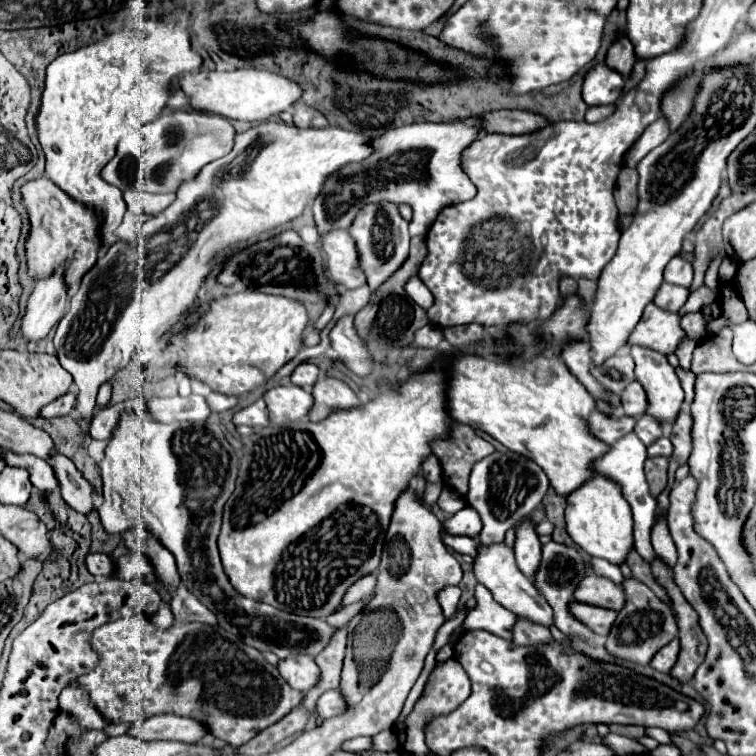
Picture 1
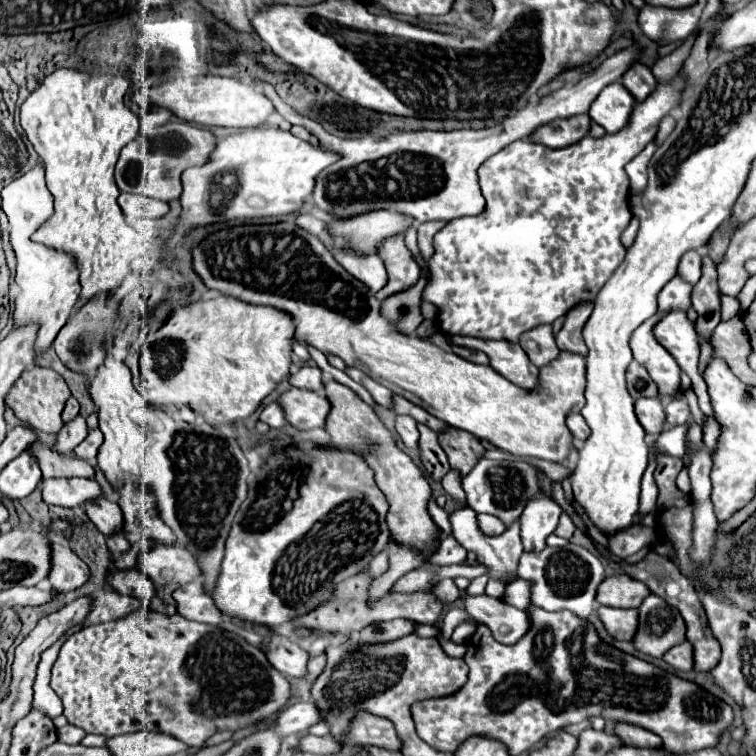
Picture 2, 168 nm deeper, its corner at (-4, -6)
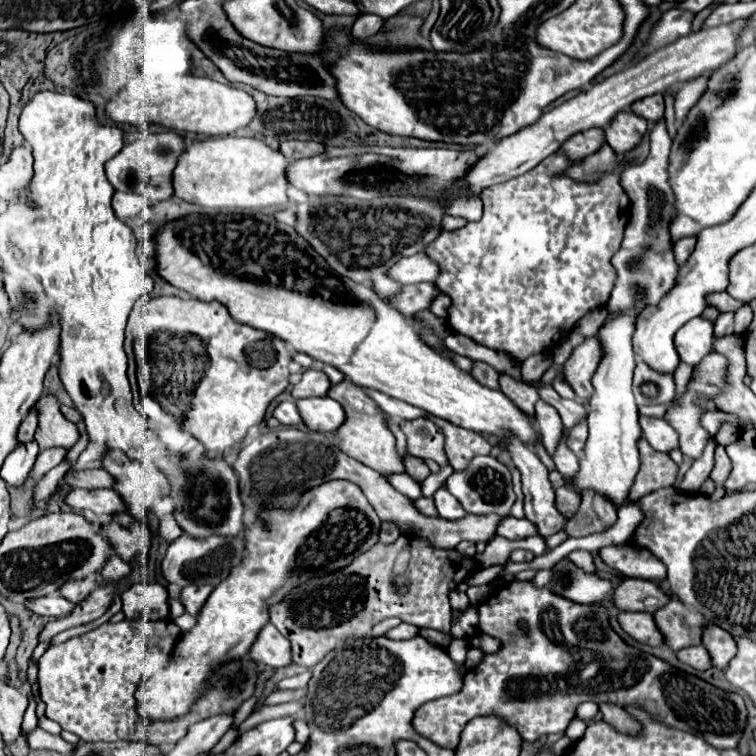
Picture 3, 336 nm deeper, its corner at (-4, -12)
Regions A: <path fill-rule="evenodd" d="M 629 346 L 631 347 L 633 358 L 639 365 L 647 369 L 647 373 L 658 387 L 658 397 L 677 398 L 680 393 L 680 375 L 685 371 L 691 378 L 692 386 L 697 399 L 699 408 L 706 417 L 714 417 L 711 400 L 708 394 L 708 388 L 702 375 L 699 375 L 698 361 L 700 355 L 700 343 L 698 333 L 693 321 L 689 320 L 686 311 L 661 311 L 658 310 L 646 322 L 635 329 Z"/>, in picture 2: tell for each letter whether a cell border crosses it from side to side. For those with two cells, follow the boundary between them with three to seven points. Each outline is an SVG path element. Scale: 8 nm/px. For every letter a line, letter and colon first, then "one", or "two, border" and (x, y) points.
A: two, border (668, 311), (654, 326), (652, 332), (654, 337), (671, 354), (682, 370)

